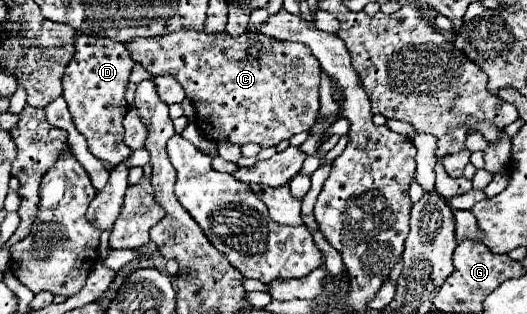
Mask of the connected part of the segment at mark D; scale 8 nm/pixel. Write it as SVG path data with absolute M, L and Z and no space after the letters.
M75 33L75 55L65 69L63 77L63 97L69 105L69 113L77 131L87 139L89 151L111 165L117 165L131 157L131 149L123 141L123 117L129 111L125 101L125 87L129 83L129 73L133 67L133 59L129 51L109 39L109 37L93 37Z

